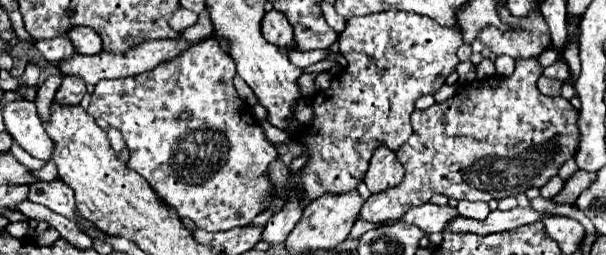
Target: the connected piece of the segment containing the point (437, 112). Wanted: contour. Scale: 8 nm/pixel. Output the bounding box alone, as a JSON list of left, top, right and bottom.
[361,59,579,223]

